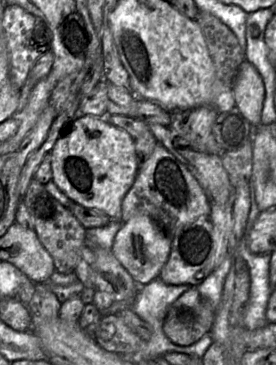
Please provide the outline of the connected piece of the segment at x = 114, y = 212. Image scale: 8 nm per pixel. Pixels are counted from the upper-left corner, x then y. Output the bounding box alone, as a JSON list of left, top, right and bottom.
[52,115,140,221]

